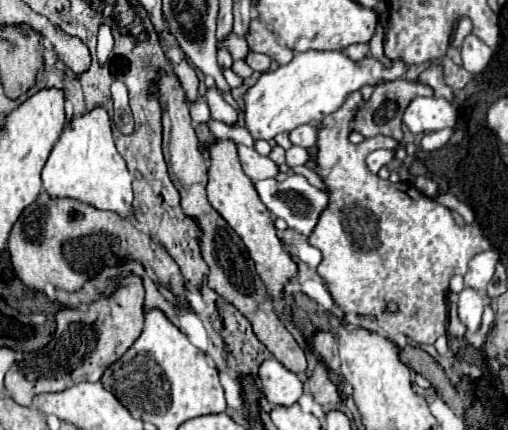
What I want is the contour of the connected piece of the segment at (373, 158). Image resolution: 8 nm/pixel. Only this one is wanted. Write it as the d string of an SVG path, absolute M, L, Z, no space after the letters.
M373 151L367 157L367 167L371 173L377 173L381 167L385 167L393 159L393 151Z

